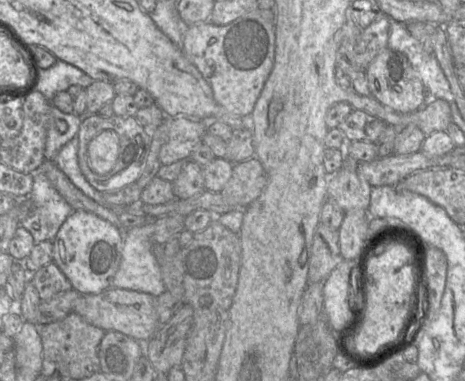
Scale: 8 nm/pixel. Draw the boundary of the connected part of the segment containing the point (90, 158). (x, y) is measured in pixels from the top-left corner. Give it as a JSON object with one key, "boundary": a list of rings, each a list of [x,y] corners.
{"boundary":[[[104,130],[94,136],[88,144],[87,162],[97,175],[109,173],[118,158],[119,136],[114,130]]]}

